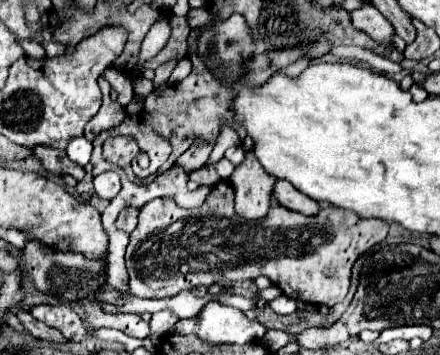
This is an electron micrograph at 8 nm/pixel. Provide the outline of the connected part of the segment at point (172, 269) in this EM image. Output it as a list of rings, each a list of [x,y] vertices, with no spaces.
[[[214,184],[208,200],[198,210],[180,208],[170,198],[154,198],[142,206],[138,226],[130,234],[126,248],[128,290],[140,298],[172,298],[182,290],[210,286],[216,282],[238,282],[268,276],[288,298],[308,304],[334,306],[342,302],[350,290],[352,266],[356,260],[380,244],[388,236],[390,224],[378,218],[358,218],[354,212],[344,212],[336,206],[326,206],[314,216],[292,212],[284,206],[272,206],[262,220],[244,220],[234,214],[234,188],[232,184]]]

